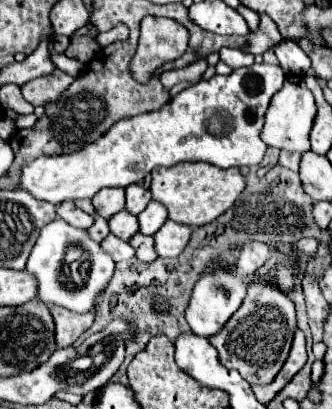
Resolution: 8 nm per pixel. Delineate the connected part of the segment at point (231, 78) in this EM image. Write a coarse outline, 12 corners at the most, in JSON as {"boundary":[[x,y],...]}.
{"boundary":[[254,63],[22,167],[58,207],[154,167],[260,165],[282,67]]}

